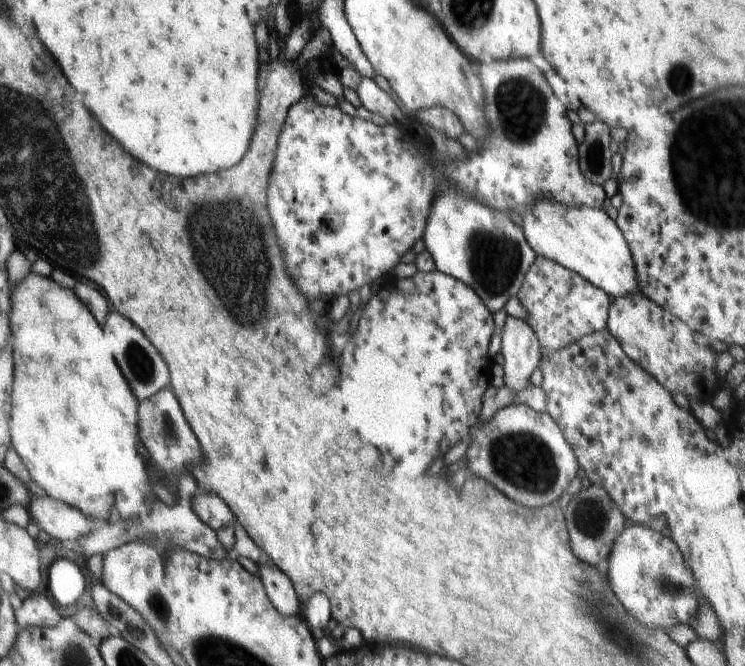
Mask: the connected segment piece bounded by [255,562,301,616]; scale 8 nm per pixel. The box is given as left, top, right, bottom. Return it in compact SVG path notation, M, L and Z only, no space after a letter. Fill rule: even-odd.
M255 563L262 586L270 602L282 616L297 615L300 612L300 600L296 590L292 586L292 581L276 566L267 563Z

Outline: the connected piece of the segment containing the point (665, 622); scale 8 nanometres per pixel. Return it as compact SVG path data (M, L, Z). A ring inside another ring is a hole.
M630 521L622 530L619 538L614 540L614 546L610 550L606 566L610 568L608 578L610 578L610 584L612 584L616 598L628 610L628 614L632 614L640 624L656 626L665 632L678 624L692 626L696 612L700 608L698 598L704 598L704 596L694 588L694 574L686 566L685 558L674 540L664 537L660 532L650 528L646 521Z

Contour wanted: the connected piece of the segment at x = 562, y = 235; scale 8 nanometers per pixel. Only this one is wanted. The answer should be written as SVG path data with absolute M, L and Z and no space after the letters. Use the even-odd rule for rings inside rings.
M546 198L536 202L532 208L524 204L522 222L526 242L537 256L549 258L576 272L612 298L638 298L642 295L630 246L604 209L565 206Z

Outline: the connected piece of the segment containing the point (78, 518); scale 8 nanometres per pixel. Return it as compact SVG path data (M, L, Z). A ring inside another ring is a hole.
M48 495L46 498L33 496L28 509L39 528L52 538L71 542L92 532L93 521L90 518L86 518L80 510Z

